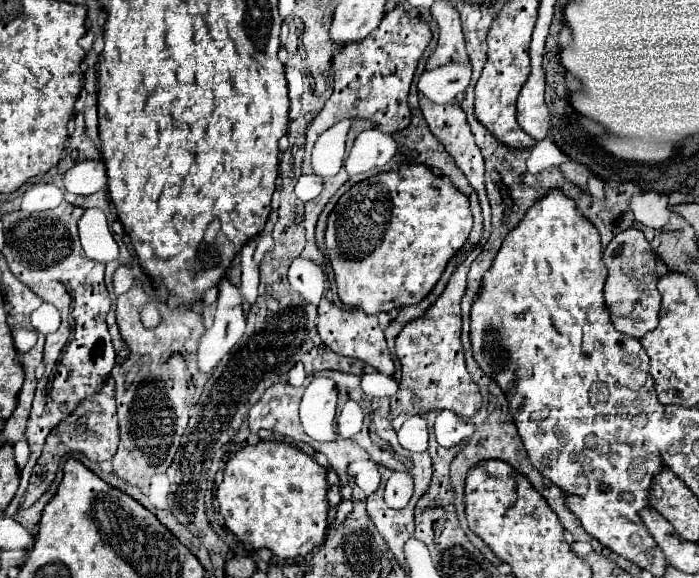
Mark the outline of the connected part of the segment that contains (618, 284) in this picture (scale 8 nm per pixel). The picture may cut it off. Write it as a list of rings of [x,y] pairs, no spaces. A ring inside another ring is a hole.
[[[629,228],[623,234],[617,234],[615,240],[605,248],[603,262],[609,268],[605,282],[605,302],[611,312],[611,320],[617,330],[641,338],[659,324],[659,306],[661,296],[657,292],[657,256],[653,254],[647,238],[641,230]]]

